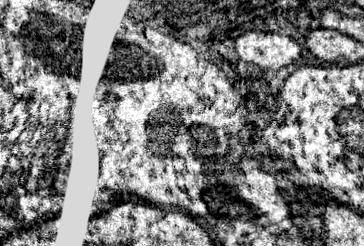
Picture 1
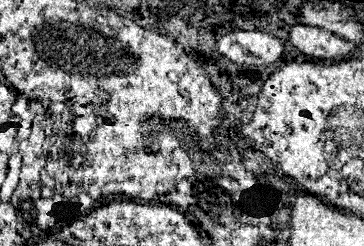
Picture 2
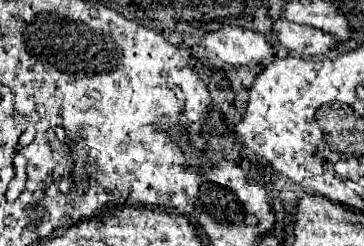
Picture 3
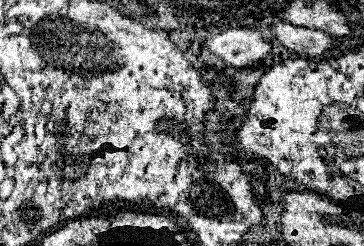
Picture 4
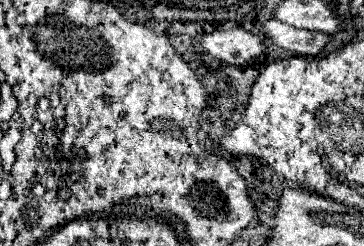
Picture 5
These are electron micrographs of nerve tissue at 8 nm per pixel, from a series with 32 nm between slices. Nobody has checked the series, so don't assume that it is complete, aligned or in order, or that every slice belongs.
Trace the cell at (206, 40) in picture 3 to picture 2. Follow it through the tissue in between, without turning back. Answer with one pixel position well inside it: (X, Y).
(248, 48)

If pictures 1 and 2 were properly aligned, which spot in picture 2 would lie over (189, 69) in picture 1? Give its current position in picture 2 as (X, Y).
(172, 64)

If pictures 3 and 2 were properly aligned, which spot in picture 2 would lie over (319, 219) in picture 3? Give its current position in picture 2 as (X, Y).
(309, 220)

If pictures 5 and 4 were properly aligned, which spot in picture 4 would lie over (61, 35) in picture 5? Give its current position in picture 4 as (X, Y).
(61, 35)

